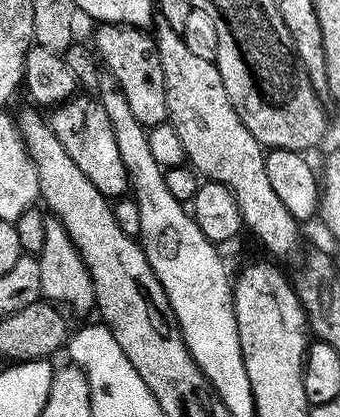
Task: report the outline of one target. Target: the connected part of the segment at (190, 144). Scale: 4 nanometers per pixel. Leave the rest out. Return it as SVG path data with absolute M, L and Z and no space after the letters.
M161 19L155 20L152 26L152 36L156 43L156 51L160 55L160 67L164 71L164 91L168 95L168 123L180 135L180 143L186 152L185 160L194 164L194 169L208 181L215 181L228 191L236 199L240 207L242 224L247 230L251 229L255 237L267 249L269 256L274 259L286 257L298 245L298 229L300 222L290 214L288 207L280 203L276 191L272 191L272 183L268 183L268 171L266 170L266 153L264 146L255 139L252 131L244 127L240 115L232 107L228 99L228 91L224 91L224 79L220 79L220 71L215 62L208 59L200 59L184 43L181 33L172 31L168 23Z

